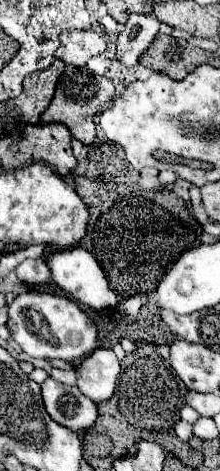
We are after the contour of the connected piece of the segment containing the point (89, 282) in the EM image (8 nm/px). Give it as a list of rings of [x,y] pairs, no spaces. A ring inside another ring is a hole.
[[[69,248],[69,250],[59,250],[59,252],[51,252],[45,260],[47,268],[51,270],[51,278],[53,282],[67,292],[73,300],[81,302],[83,306],[89,306],[93,310],[105,310],[105,308],[113,308],[117,306],[117,296],[115,292],[109,288],[107,276],[101,270],[101,266],[97,264],[97,260],[93,258],[91,252],[87,252],[85,248]]]

